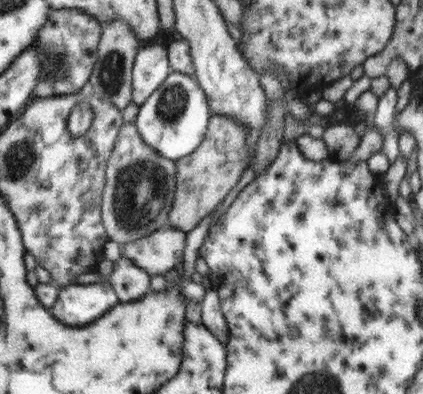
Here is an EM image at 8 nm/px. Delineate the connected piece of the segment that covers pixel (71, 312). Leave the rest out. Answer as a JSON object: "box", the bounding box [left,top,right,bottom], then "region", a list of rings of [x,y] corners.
{"box":[51,278,121,326],"region":[[[91,278],[85,283],[65,284],[58,289],[51,314],[67,326],[90,325],[121,300],[109,282]]]}

